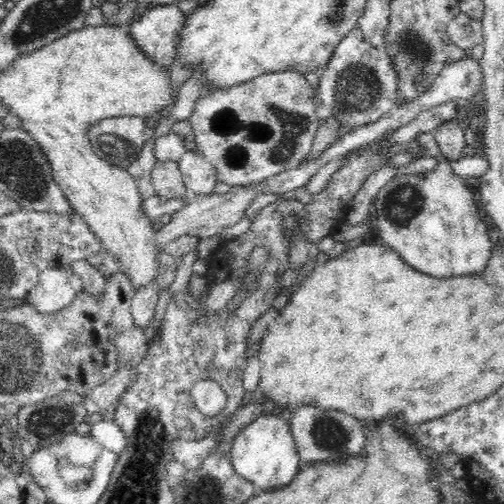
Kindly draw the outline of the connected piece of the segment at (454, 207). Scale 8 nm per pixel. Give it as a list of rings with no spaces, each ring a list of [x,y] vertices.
[[[445,157],[442,164],[425,175],[398,175],[382,187],[373,202],[374,223],[378,225],[379,238],[382,243],[392,247],[406,264],[414,270],[430,276],[472,276],[482,272],[488,266],[494,236],[491,224],[480,218],[478,204],[474,193],[467,187],[468,180],[460,178]]]

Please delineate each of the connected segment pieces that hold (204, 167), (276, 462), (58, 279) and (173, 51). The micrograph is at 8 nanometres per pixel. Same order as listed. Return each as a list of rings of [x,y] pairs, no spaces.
[[[188,150],[177,162],[189,194],[207,195],[214,190],[217,172],[202,154]]]
[[[269,411],[259,415],[245,430],[242,430],[228,449],[229,461],[234,470],[250,481],[258,492],[276,491],[282,486],[288,486],[298,476],[298,462],[294,437],[291,434],[291,426],[286,420],[282,420],[277,413]]]
[[[63,266],[47,268],[40,273],[38,284],[28,293],[25,302],[42,314],[60,312],[74,300],[76,294],[70,285],[71,273]]]
[[[177,4],[149,6],[148,9],[132,24],[126,27],[138,48],[151,58],[160,68],[169,68],[177,58],[177,40],[180,30],[186,26],[186,16]]]

